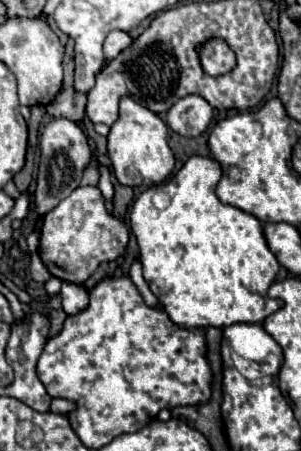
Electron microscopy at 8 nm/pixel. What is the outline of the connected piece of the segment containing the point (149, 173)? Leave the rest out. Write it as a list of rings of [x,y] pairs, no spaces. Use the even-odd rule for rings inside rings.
[[[131,99],[121,101],[119,119],[111,125],[111,131],[107,135],[107,155],[121,185],[159,185],[171,175],[175,167],[175,157],[167,145],[167,125],[159,119],[159,115],[151,113]]]

